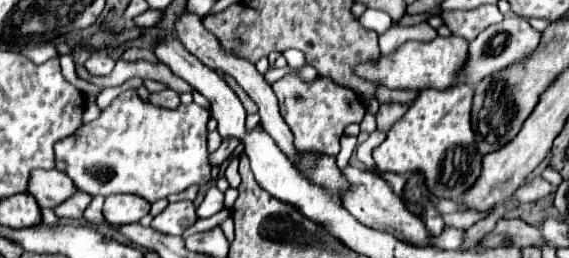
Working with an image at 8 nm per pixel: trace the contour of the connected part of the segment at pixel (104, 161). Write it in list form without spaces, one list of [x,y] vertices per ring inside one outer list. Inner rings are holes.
[[[125,91],[109,107],[105,107],[95,121],[55,143],[55,169],[63,171],[75,183],[75,189],[87,195],[107,197],[115,193],[131,193],[155,203],[171,193],[181,193],[189,185],[205,185],[211,181],[207,121],[209,111],[195,103],[179,105],[169,111],[143,101],[137,91]]]

